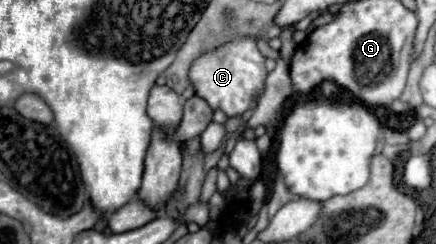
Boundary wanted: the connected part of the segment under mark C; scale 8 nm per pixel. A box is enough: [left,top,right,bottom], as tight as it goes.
[189,38,265,118]

